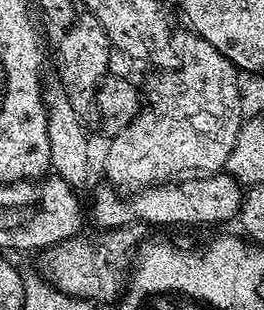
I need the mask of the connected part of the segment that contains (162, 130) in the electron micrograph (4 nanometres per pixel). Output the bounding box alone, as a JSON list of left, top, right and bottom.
[104,37,246,185]

